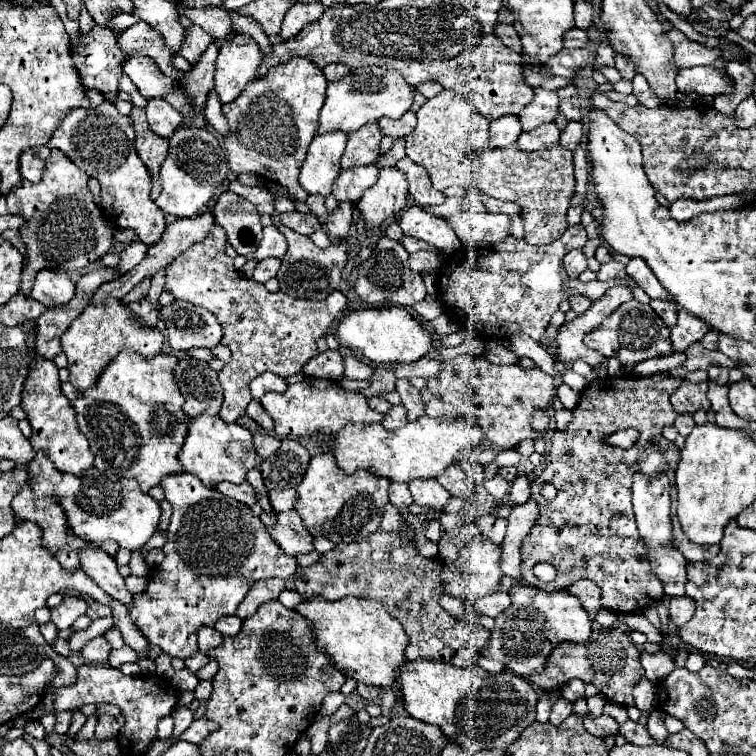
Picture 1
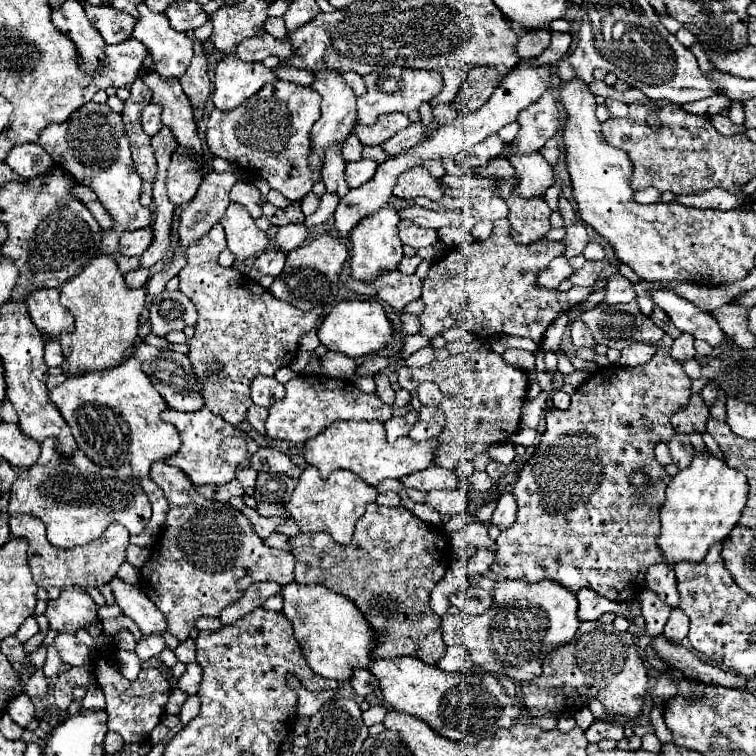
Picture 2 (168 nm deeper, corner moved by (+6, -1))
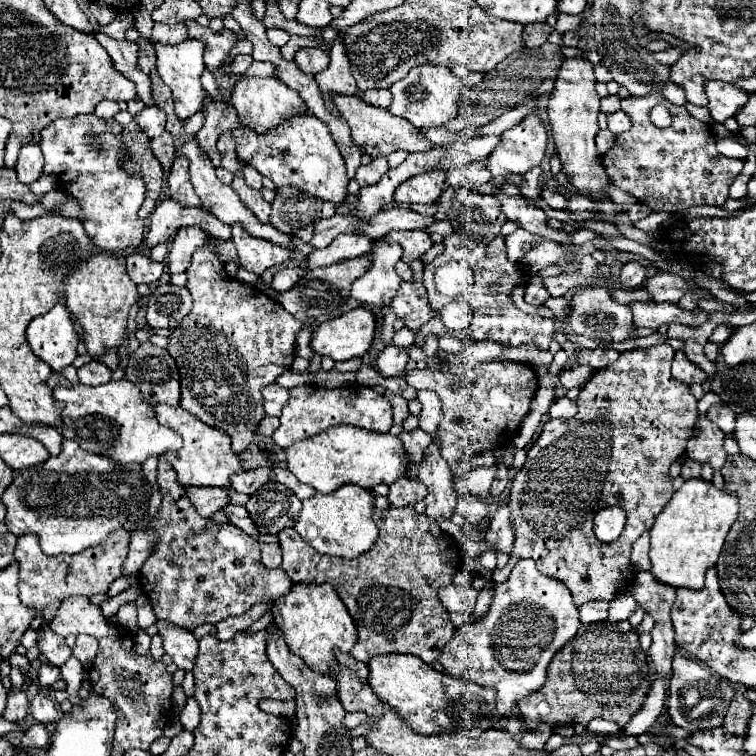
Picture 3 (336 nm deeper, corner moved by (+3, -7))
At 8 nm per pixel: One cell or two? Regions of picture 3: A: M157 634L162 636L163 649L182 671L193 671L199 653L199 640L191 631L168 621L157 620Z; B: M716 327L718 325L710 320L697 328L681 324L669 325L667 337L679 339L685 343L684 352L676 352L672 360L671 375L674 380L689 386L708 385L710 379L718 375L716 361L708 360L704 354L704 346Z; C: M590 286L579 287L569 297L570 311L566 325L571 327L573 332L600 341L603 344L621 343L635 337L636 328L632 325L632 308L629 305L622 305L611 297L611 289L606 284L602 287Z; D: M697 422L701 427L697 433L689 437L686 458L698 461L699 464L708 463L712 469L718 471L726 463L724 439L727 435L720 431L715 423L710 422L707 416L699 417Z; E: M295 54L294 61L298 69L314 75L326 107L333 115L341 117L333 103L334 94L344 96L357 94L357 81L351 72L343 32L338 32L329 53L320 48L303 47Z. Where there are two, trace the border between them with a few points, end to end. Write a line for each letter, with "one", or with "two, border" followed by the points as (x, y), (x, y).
A: one
B: two, border (684, 352), (696, 365), (710, 378)
C: one
D: one
E: two, border (329, 53), (327, 67), (314, 75)

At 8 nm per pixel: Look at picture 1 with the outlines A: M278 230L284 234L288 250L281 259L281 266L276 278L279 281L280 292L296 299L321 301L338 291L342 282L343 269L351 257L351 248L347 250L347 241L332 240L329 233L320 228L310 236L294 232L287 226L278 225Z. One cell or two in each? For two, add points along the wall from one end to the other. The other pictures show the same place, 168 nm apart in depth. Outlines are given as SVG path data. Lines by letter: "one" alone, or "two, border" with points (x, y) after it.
A: two, border (309, 236), (320, 247), (325, 247), (332, 240)

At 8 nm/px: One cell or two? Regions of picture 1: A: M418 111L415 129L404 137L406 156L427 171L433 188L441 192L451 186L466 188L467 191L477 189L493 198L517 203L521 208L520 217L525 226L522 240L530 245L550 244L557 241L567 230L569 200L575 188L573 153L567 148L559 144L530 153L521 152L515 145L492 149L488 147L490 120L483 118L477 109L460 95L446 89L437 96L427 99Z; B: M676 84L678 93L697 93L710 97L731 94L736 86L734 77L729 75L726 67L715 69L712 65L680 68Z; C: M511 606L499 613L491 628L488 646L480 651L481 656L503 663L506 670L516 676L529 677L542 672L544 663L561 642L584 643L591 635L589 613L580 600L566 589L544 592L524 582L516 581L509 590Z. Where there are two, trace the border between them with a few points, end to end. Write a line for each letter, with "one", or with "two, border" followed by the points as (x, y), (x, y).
A: one
B: one
C: one

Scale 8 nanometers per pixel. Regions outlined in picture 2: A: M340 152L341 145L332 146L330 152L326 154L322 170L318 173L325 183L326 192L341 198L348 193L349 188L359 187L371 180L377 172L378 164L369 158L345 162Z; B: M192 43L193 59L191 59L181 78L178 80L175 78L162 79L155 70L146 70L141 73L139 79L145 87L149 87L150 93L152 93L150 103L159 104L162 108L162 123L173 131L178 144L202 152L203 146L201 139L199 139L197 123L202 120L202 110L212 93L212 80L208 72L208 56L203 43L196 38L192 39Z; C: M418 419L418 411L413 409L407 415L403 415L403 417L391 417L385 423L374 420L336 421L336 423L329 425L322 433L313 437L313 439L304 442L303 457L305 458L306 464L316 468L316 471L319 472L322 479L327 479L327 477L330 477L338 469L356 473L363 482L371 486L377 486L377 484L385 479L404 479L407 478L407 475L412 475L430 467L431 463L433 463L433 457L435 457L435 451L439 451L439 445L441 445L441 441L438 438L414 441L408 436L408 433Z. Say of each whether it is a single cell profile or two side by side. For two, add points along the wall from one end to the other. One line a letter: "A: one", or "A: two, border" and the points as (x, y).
A: two, border (346, 162), (343, 167), (343, 178), (350, 187)
B: two, border (178, 80), (177, 82), (187, 95), (193, 109), (193, 118), (197, 122)
C: two, border (384, 423), (385, 435), (388, 439), (393, 440), (399, 436), (407, 436)

